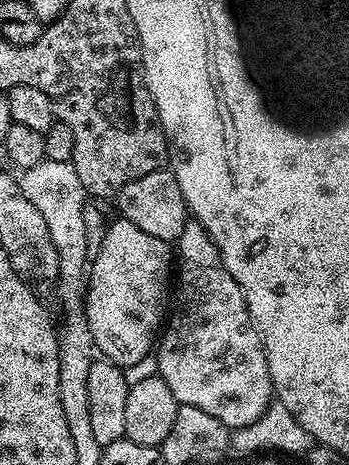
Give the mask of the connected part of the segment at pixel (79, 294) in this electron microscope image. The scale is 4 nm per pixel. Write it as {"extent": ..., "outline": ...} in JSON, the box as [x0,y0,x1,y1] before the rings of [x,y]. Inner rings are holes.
{"extent":[19,161,95,434],"outline":[[[43,161],[35,168],[22,170],[19,181],[23,196],[39,208],[47,232],[51,234],[51,244],[59,256],[59,268],[55,279],[57,298],[61,301],[61,310],[65,313],[65,323],[60,323],[59,356],[59,400],[63,400],[63,417],[67,419],[67,428],[71,434],[91,432],[91,408],[87,405],[87,372],[95,360],[93,337],[85,315],[85,287],[87,285],[87,267],[91,257],[87,250],[86,225],[83,224],[83,210],[87,195],[75,172],[72,162]]]}

